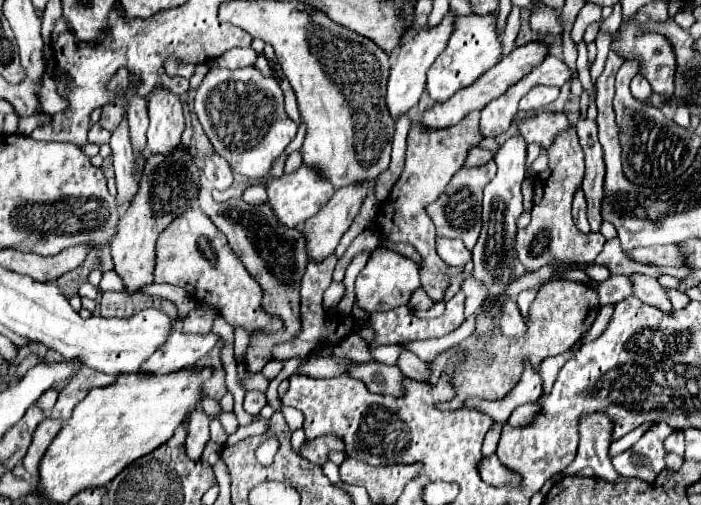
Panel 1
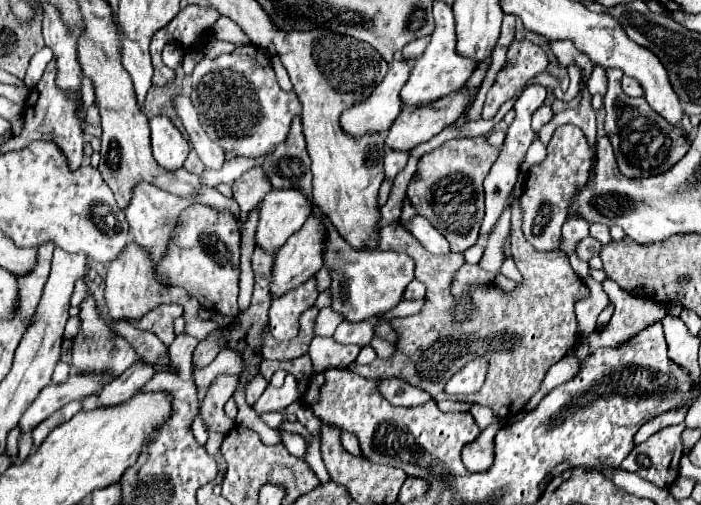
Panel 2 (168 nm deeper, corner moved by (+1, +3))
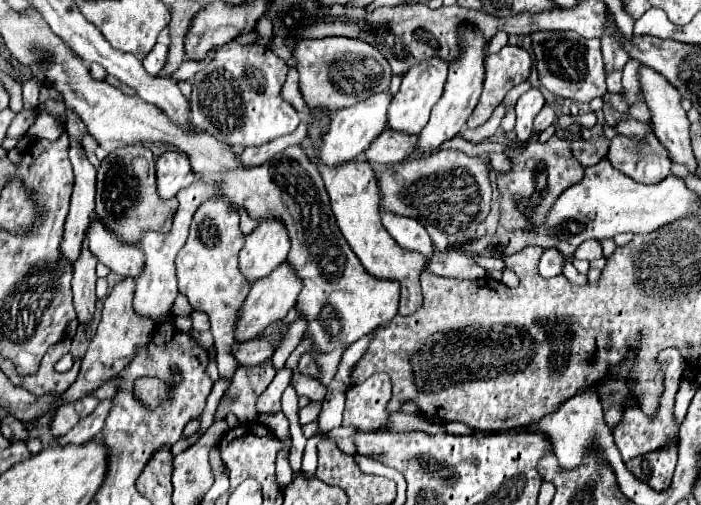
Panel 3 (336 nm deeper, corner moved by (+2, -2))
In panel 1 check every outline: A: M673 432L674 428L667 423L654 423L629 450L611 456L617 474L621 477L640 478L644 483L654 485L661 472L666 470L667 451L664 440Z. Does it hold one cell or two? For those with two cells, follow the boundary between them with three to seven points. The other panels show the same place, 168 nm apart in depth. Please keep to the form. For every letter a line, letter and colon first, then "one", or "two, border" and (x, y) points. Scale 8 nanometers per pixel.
A: one

